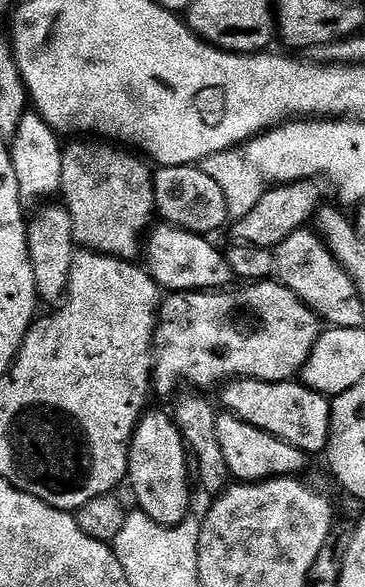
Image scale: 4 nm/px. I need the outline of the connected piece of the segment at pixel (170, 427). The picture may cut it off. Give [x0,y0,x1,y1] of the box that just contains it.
[128,411,192,524]

